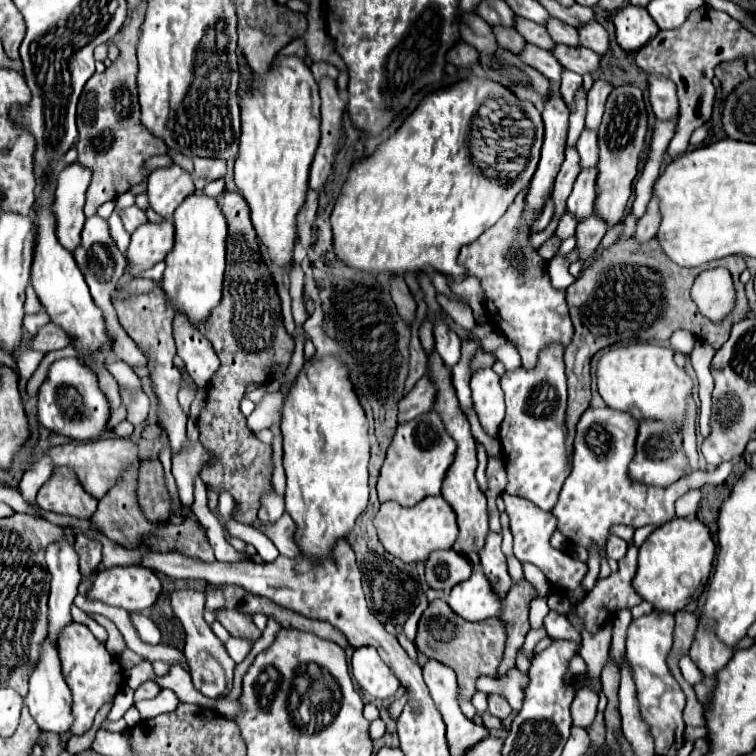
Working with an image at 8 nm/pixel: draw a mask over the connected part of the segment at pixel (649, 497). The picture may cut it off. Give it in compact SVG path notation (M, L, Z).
M608 406L604 408L588 408L582 418L576 424L576 438L574 438L574 462L572 462L572 470L562 486L560 498L556 502L556 506L552 508L552 514L558 518L558 532L562 532L570 544L573 546L573 555L581 561L584 558L584 550L590 550L592 546L598 548L598 552L604 552L608 536L610 536L610 528L616 524L624 524L624 526L632 526L636 532L642 526L650 526L646 524L664 524L668 520L674 518L674 502L686 494L692 488L702 488L705 484L718 485L731 474L738 458L722 463L711 472L692 472L684 478L680 478L678 482L666 486L666 488L658 488L658 486L644 486L642 482L634 482L628 476L628 464L634 458L634 444L636 444L636 434L638 434L638 420L632 418L630 414L624 414L620 410L612 410Z

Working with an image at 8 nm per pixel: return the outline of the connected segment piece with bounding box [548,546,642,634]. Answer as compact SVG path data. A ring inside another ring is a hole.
M630 546L628 554L618 562L618 570L612 572L608 578L598 580L596 586L582 600L578 600L576 604L572 604L568 598L562 598L562 594L552 594L548 598L548 606L550 606L550 610L554 610L558 614L564 614L564 616L576 614L582 620L582 628L586 632L590 632L590 634L596 634L602 626L606 626L608 622L614 620L614 616L616 616L618 610L632 608L632 606L636 606L636 604L642 602L642 598L632 588L632 576L636 574L636 568L638 568L638 548Z

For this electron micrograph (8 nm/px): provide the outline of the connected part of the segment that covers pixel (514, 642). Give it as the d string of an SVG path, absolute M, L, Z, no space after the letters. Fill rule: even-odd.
M528 580L516 582L506 596L502 622L506 624L506 630L508 630L508 642L506 642L504 660L500 664L500 676L504 676L506 670L514 668L518 648L524 644L524 636L530 630L528 606L534 598L536 598L536 588Z

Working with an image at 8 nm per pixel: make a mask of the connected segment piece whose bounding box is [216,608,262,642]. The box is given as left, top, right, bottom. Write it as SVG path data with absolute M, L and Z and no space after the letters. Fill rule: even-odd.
M222 608L220 614L216 614L216 620L230 632L230 636L246 638L246 640L252 640L252 642L262 636L262 632L252 622L252 616L242 614L238 610L226 610L226 608Z

